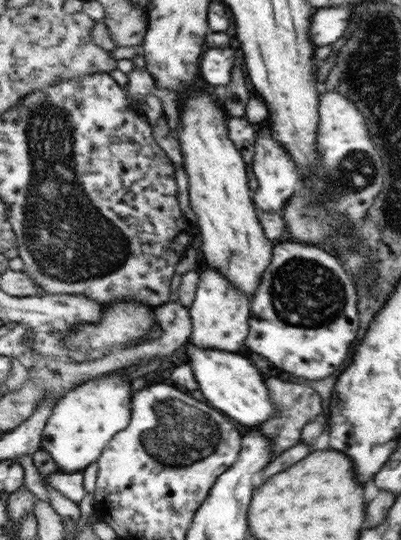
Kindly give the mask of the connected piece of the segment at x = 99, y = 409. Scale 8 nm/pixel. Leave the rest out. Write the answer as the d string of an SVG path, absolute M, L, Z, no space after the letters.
M113 374L77 385L57 400L43 428L40 447L51 455L58 465L59 472L65 474L83 473L90 463L97 462L100 459L104 447L111 441L111 438L129 425L132 394L135 390L135 383L127 380L127 376Z

